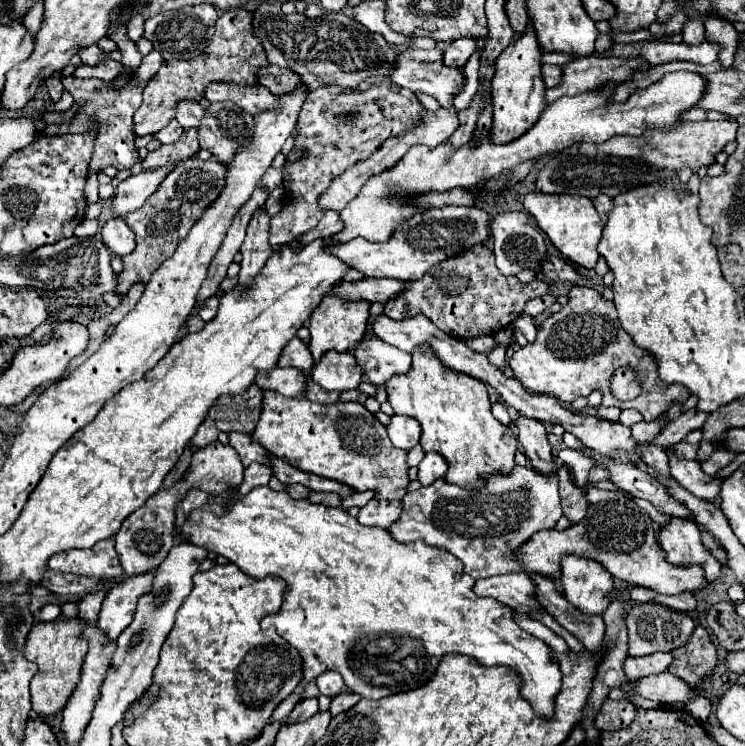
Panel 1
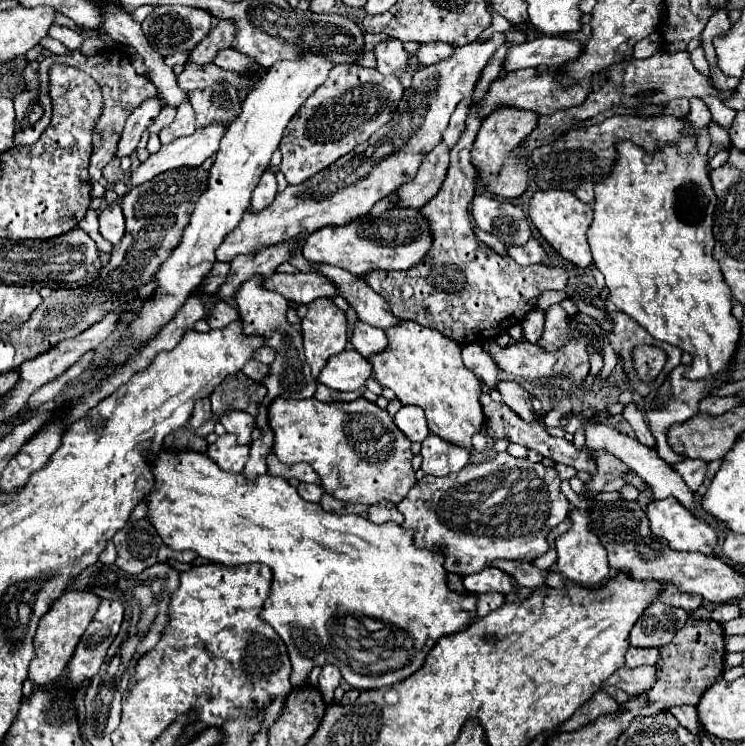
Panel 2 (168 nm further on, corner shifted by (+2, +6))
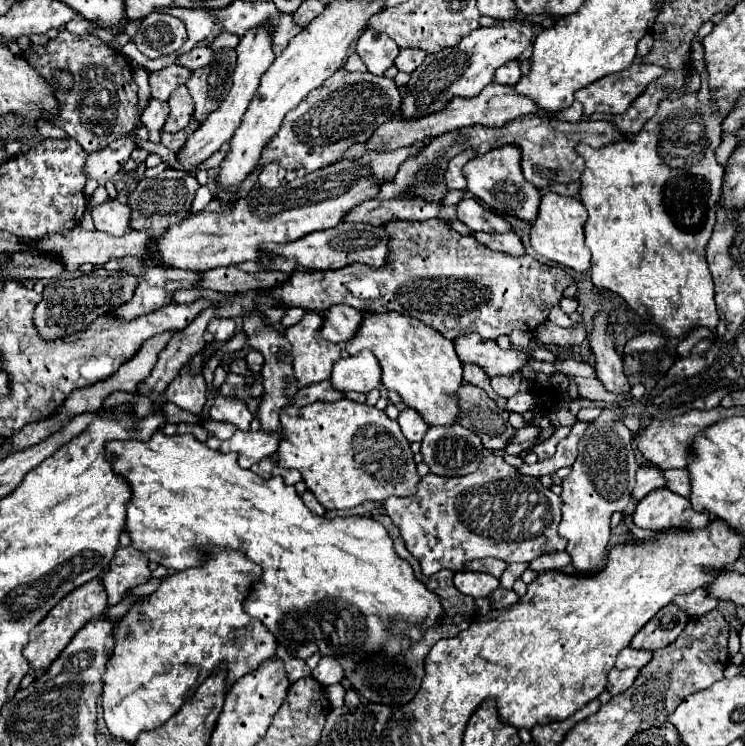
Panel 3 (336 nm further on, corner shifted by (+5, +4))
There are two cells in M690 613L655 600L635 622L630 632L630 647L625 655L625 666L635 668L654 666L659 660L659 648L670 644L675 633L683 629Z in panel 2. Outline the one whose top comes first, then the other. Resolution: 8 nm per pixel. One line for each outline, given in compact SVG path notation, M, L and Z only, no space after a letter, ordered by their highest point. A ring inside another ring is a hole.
M655 600L635 622L630 632L630 646L661 648L670 644L675 633L683 629L690 613L686 609L671 607Z
M630 646L625 655L625 666L635 668L642 665L654 666L659 660L659 648L638 648Z

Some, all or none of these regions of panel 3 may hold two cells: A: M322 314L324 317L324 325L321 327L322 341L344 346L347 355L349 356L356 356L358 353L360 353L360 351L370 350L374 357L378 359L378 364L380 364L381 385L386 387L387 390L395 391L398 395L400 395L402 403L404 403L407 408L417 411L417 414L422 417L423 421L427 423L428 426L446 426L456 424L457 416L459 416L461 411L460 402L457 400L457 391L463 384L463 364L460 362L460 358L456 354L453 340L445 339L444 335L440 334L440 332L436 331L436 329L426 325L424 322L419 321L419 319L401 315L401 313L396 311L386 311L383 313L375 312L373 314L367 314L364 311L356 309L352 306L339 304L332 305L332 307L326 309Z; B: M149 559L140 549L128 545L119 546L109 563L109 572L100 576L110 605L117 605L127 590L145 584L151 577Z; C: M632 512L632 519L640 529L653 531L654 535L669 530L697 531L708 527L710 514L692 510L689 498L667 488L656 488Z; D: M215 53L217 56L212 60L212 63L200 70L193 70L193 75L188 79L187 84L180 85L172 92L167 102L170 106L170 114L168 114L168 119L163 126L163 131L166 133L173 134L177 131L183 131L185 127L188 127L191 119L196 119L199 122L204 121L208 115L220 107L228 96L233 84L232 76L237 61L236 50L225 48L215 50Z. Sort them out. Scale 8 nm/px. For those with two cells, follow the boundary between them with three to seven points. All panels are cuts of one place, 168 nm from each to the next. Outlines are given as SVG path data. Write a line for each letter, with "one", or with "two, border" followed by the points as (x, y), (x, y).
A: two, border (363, 311), (359, 328), (344, 345)
B: one
C: one
D: two, border (185, 85), (193, 102), (193, 118)

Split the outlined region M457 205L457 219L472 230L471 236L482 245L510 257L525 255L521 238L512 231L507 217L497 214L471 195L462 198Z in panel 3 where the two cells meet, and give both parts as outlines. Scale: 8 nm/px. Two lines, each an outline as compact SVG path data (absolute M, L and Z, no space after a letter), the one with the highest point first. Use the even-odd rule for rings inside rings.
M471 195L462 198L457 205L457 219L464 222L472 232L503 234L512 231L507 217L497 214Z
M514 231L503 234L489 234L483 232L472 232L471 236L475 237L482 245L489 247L492 251L499 251L510 257L525 255L524 245L521 238Z

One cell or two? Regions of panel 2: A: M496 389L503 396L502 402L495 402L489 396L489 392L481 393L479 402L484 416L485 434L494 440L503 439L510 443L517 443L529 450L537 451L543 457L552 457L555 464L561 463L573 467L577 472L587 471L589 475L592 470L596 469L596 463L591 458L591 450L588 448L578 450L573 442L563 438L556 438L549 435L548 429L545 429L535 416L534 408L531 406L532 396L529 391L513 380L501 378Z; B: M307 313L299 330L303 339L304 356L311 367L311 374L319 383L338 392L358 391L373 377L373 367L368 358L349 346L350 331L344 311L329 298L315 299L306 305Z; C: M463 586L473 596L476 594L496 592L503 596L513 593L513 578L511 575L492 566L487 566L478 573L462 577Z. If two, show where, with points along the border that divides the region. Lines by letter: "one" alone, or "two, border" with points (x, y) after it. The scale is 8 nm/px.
A: two, border (502, 403), (521, 419), (530, 423), (533, 421), (537, 422)
B: two, border (349, 346), (333, 355), (327, 361), (318, 374), (317, 379)
C: one

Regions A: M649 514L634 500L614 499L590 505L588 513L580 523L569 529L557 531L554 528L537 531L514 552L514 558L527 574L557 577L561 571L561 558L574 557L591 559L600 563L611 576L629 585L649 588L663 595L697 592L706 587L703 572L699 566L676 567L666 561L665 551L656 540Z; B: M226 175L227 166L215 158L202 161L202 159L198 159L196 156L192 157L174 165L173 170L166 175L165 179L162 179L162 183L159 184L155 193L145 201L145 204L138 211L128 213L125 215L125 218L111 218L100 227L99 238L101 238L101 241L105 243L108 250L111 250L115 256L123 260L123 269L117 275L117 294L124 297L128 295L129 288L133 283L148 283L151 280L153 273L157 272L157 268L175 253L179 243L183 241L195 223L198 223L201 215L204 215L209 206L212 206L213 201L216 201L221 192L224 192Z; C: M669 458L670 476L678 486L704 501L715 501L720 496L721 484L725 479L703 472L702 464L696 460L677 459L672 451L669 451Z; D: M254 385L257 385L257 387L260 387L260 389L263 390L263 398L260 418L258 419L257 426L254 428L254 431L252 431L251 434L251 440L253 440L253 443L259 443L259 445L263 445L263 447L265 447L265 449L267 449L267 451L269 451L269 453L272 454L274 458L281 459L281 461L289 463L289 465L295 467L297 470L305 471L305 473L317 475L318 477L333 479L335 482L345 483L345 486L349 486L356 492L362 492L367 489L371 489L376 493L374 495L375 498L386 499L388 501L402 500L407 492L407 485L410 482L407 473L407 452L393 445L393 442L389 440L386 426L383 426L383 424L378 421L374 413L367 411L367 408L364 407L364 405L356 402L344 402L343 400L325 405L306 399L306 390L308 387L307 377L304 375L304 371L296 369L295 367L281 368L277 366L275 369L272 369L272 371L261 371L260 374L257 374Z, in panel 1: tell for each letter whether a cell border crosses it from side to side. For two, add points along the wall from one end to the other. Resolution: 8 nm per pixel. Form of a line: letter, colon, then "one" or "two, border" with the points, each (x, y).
A: one
B: two, border (124, 218), (124, 222), (134, 234), (135, 245), (130, 252), (121, 257)
C: one
D: two, border (263, 390), (276, 390), (284, 396), (302, 396), (305, 398)

